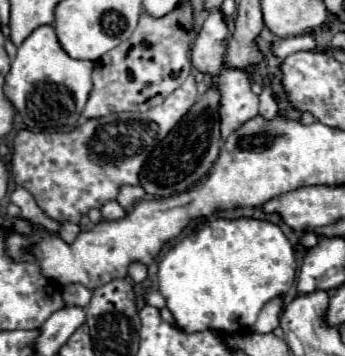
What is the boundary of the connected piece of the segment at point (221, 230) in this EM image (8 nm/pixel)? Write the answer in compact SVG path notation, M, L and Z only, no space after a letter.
M238 218L238 220L210 220L196 230L196 234L180 240L170 252L162 258L158 270L160 292L166 298L166 306L174 316L176 328L186 334L216 330L232 334L246 334L252 330L260 310L270 300L284 296L294 284L296 276L296 258L292 244L284 236L284 232L266 220L254 218Z

